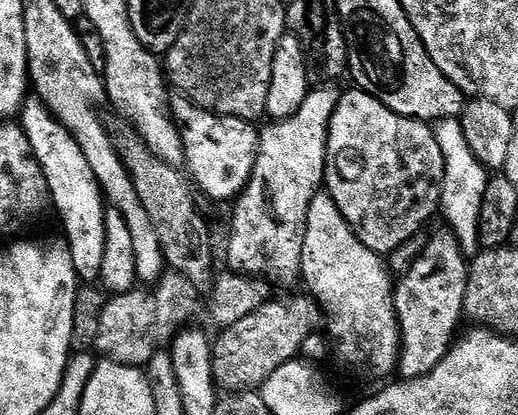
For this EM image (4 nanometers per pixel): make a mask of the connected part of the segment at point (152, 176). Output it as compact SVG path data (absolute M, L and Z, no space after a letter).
M130 135L119 140L122 162L133 179L139 202L143 202L147 210L147 218L151 218L151 226L155 226L155 234L159 234L166 265L184 276L190 285L208 285L211 280L209 267L213 264L213 248L209 245L209 224L201 217L201 212L193 201L194 189L186 173L180 167L163 162L149 151L149 147L140 138Z

